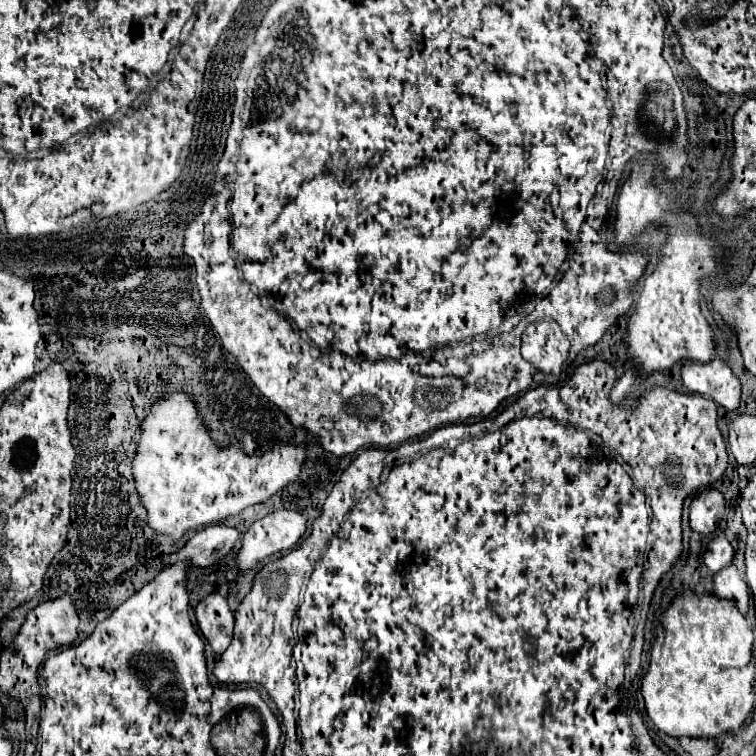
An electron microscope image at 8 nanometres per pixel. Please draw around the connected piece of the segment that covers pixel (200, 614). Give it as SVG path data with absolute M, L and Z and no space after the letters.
M220 595L204 597L196 605L196 621L212 649L222 655L224 649L228 649L234 631L234 615L226 599Z

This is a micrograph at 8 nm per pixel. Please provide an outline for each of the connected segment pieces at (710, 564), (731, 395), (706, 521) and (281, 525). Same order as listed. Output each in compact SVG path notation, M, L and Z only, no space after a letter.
M722 533L708 543L708 549L704 553L704 565L708 567L708 571L712 575L716 575L718 571L730 567L732 559L734 559L734 549Z
M720 359L710 363L684 363L682 381L692 393L708 397L728 411L734 411L740 403L740 381Z
M710 489L694 497L690 507L690 527L698 535L712 535L724 517L724 497L720 491Z
M276 511L250 525L236 553L238 571L254 569L262 559L292 549L306 531L306 517L296 511Z

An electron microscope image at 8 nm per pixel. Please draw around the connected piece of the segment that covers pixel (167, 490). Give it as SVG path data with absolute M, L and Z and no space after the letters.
M174 389L158 395L140 423L132 475L140 505L148 513L148 525L158 535L170 535L178 541L206 523L220 523L292 485L300 477L306 451L306 443L288 441L276 443L270 453L248 455L236 437L228 447L222 447L212 439L194 397Z

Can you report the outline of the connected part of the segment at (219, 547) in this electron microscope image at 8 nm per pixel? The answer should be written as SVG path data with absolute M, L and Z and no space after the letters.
M208 525L206 529L198 531L182 549L164 555L162 567L174 565L178 561L186 561L192 567L212 567L222 559L238 541L240 533L228 525Z

